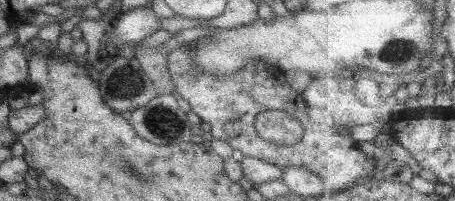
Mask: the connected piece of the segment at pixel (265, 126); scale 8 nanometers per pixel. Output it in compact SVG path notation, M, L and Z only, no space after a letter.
M268 110L257 113L255 129L265 141L282 146L299 144L304 129L301 121L290 113Z

